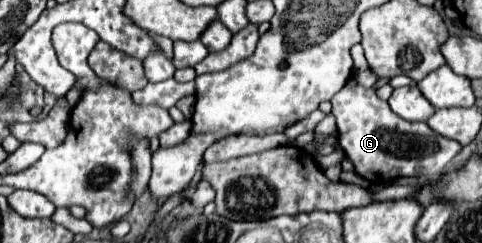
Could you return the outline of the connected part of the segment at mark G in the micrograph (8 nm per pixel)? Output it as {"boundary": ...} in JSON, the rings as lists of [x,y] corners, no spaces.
{"boundary":[[[347,86],[333,98],[333,114],[337,118],[339,146],[345,156],[355,164],[355,172],[371,184],[383,184],[401,176],[411,178],[437,178],[445,164],[461,150],[461,144],[433,132],[425,122],[407,122],[399,118],[387,102],[383,102],[373,88]]]}

